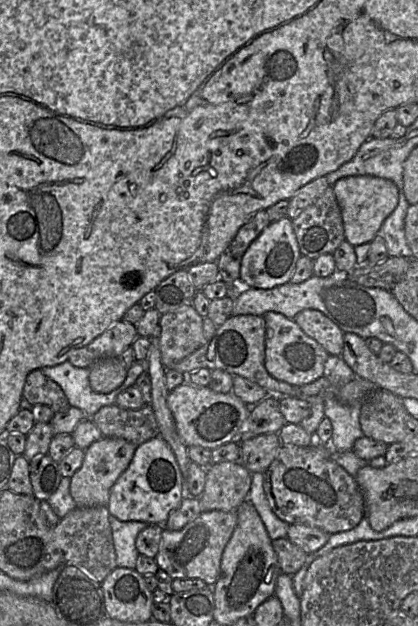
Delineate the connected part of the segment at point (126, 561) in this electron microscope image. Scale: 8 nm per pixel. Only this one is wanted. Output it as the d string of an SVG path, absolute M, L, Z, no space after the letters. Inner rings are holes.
M109 515L112 541L116 554L117 567L134 569L139 556L135 547L135 539L139 532L149 524L137 521L120 521Z

